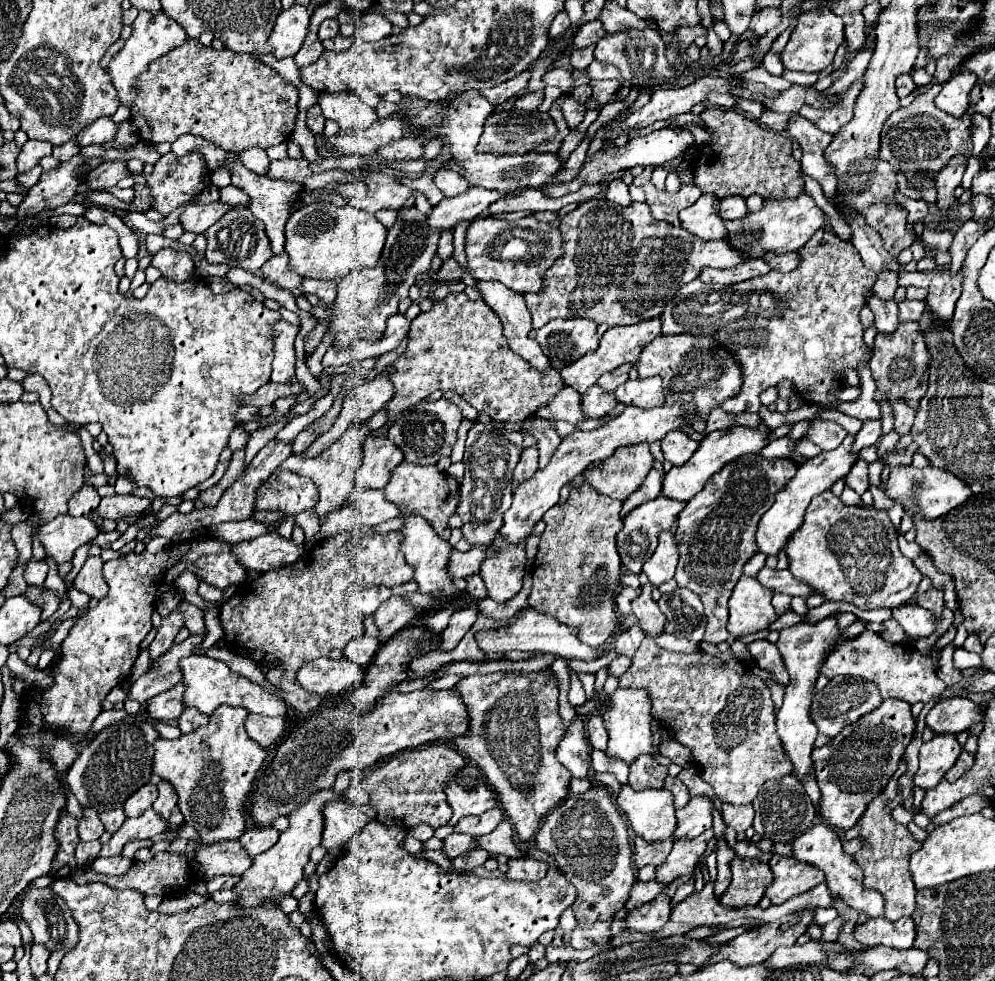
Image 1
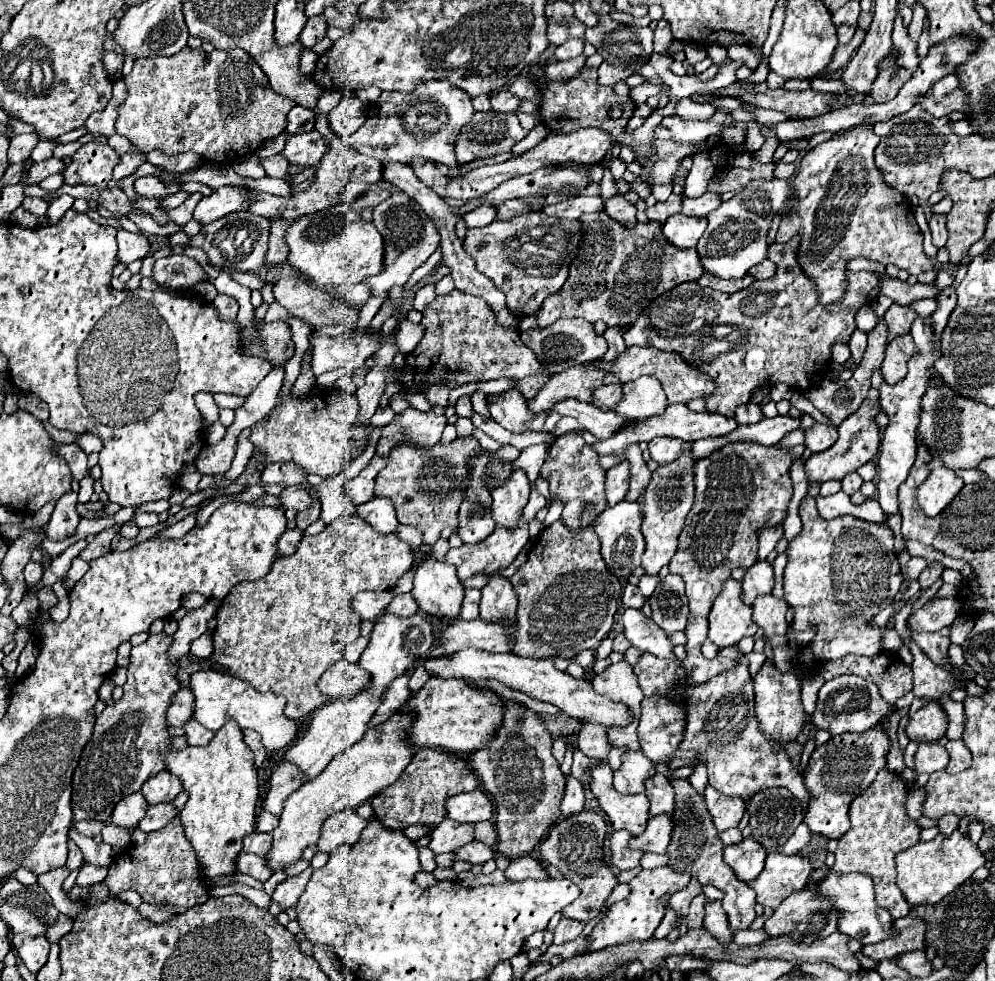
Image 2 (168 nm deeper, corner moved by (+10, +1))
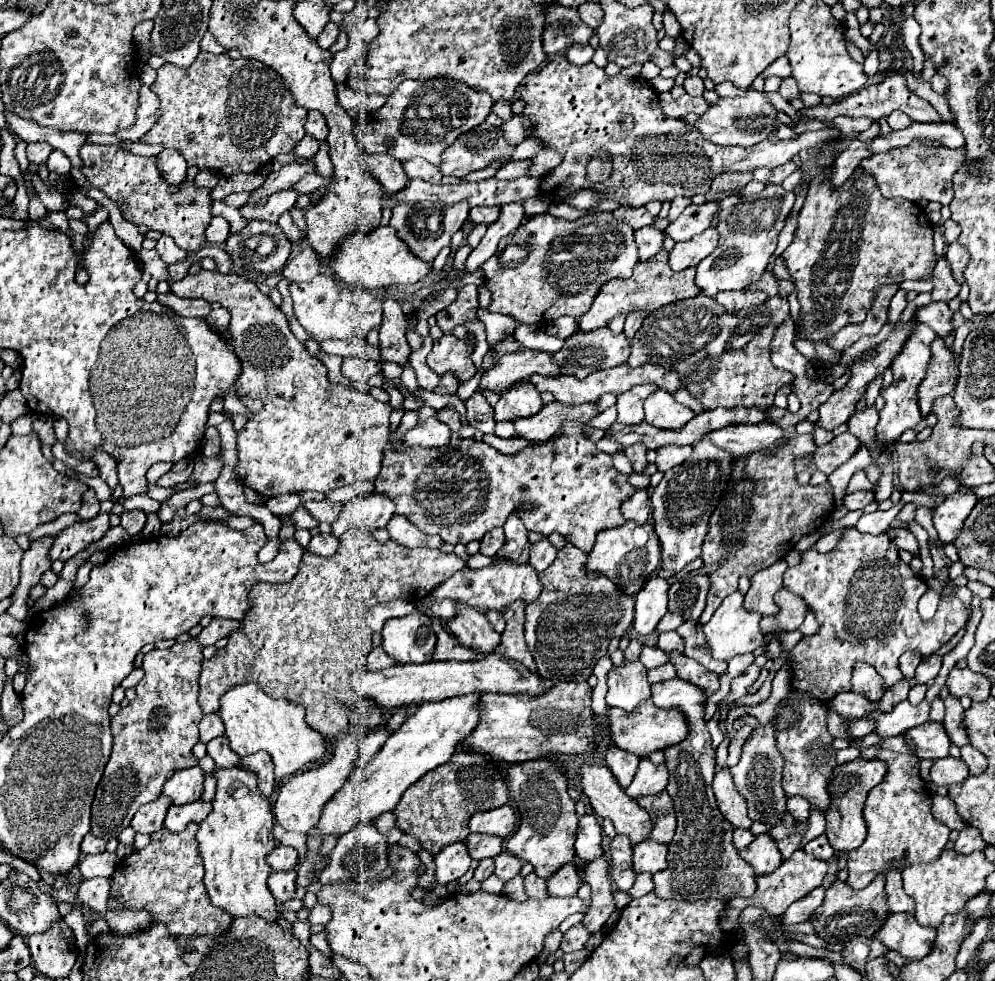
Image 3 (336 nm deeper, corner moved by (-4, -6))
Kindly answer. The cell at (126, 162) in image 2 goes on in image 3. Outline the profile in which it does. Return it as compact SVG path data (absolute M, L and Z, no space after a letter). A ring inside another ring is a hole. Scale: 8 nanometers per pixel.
M163 150L157 156L157 164L159 164L159 174L163 176L165 182L181 184L185 180L187 164L185 164L183 156L177 150Z

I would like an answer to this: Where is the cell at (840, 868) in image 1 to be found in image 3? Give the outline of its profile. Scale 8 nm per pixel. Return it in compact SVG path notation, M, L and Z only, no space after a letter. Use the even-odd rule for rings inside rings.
M889 914L875 938L905 958L923 958L931 950L935 928L919 926L909 914Z

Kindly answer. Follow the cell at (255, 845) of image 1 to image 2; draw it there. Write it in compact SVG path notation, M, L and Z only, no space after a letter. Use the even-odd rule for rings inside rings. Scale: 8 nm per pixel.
M255 831L255 833L251 833L249 837L245 837L245 841L243 841L243 851L265 857L265 847L271 847L271 845L273 845L271 833L257 833L257 831Z

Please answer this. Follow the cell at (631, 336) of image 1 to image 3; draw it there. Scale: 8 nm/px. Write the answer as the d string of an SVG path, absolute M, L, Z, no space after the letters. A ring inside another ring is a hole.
M553 400L545 404L535 416L515 420L517 436L527 440L549 440L565 422L591 422L593 418L597 418L599 416L597 406L599 402L565 406Z

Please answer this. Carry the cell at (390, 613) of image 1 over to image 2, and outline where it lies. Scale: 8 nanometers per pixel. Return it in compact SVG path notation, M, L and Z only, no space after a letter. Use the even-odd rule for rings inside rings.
M403 593L403 595L395 595L395 599L389 603L389 609L385 609L385 613L393 613L393 615L401 615L401 617L409 617L413 613L417 613L417 601L413 599L411 593Z

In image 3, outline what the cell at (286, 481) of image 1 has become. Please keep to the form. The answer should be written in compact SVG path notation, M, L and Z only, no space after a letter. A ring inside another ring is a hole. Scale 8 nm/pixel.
M307 500L301 504L303 508L309 510L309 514L317 520L317 522L329 522L333 524L339 516L339 512L343 510L343 504L341 502L331 502L331 500Z

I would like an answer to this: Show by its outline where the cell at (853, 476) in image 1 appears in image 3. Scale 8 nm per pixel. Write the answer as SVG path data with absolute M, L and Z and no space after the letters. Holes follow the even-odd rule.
M857 490L853 494L847 494L845 500L843 500L843 504L849 510L861 510L861 508L865 508L871 502L873 502L873 490Z

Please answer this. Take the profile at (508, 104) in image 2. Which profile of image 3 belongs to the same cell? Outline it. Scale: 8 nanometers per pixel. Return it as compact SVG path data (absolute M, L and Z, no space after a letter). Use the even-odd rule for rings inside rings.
M497 100L495 104L493 104L493 108L491 108L503 122L507 122L507 120L511 120L513 118L513 112L511 112L511 102L507 102L507 100Z

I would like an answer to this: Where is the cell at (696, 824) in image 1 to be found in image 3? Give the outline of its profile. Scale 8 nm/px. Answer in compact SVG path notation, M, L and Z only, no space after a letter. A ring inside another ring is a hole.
M643 840L633 848L633 870L635 872L659 872L667 868L667 844L659 844L657 840Z

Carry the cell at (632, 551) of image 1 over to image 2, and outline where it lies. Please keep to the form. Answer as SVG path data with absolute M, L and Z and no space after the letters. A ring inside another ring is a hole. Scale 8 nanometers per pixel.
M621 501L615 507L607 507L595 521L595 535L599 537L601 543L601 557L607 563L607 569L615 577L629 577L639 565L641 565L641 555L645 551L645 541L641 535L641 505L631 503L631 501Z

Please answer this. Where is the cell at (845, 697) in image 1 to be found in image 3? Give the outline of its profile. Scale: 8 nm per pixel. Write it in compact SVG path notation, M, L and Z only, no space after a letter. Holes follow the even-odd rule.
M879 700L871 702L875 706L873 712L869 712L865 718L875 722L875 734L879 734L881 738L885 736L897 736L907 732L913 726L919 726L923 722L927 722L929 718L929 704L923 700L919 706L911 706L907 700L899 702L893 706L891 712L883 712L879 710Z

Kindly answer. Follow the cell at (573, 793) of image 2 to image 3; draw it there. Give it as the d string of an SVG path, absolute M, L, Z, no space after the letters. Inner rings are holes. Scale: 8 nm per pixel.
M583 814L579 818L579 830L577 830L577 842L575 842L575 854L577 862L589 862L597 858L601 850L601 826L595 814Z

